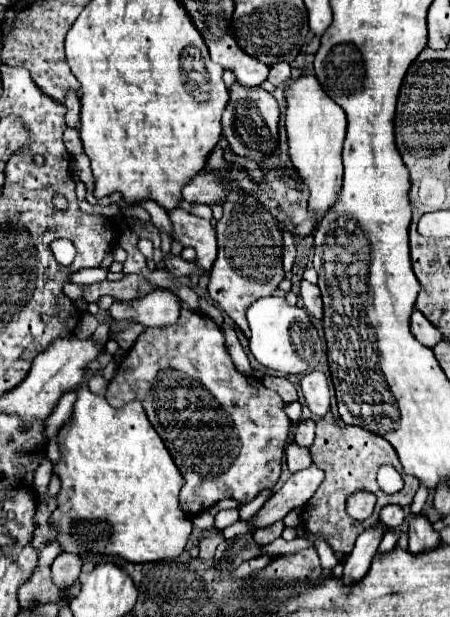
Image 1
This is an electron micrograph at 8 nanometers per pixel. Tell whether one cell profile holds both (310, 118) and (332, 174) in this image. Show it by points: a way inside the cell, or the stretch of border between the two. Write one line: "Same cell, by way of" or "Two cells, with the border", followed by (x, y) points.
Same cell, by way of (320, 141)

